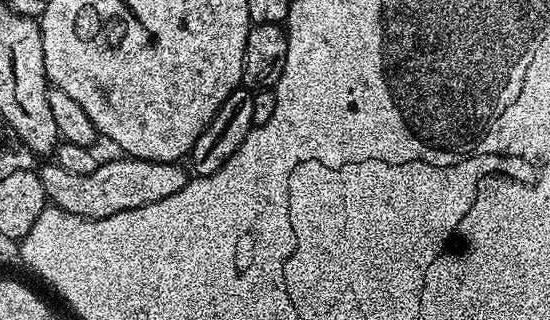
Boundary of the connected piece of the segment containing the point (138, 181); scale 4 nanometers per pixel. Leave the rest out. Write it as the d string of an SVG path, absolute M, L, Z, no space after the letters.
M104 159L99 168L93 170L93 174L73 174L69 170L61 170L59 164L47 162L44 168L38 169L41 186L45 186L47 199L54 207L81 218L100 220L121 214L125 210L137 210L141 206L161 202L161 198L173 198L177 190L187 185L189 172L182 163L119 159L123 160Z

